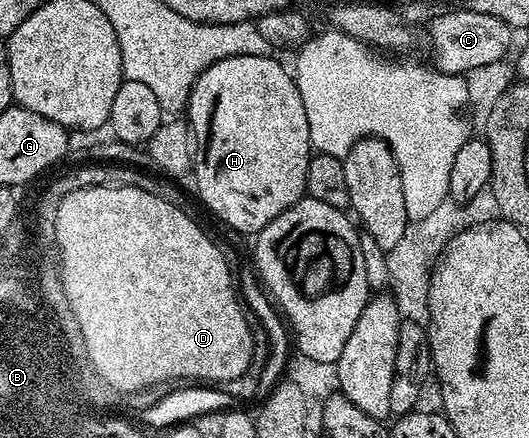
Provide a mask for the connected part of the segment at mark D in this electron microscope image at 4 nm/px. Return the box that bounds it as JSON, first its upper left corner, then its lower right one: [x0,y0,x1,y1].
[53,184,254,389]

